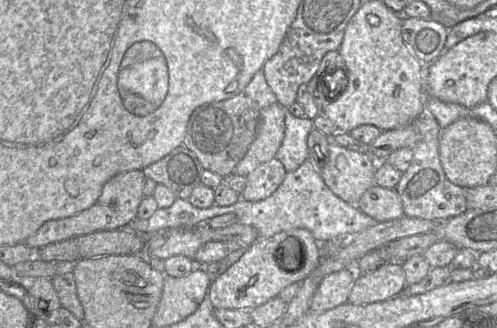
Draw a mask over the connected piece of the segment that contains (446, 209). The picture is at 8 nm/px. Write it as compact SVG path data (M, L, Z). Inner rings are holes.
M425 112L410 124L414 124L416 127L419 140L412 148L412 162L409 168L402 173L395 188L402 201L404 216L441 221L464 213L468 210L465 189L450 182L441 165L439 139L442 129L438 122L433 116Z

